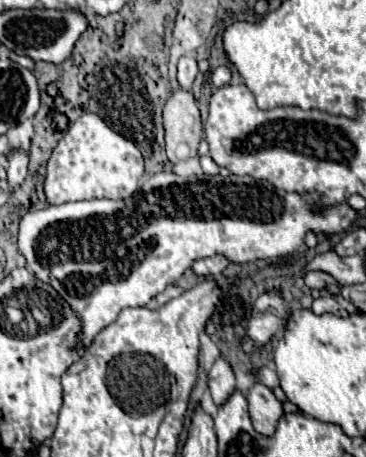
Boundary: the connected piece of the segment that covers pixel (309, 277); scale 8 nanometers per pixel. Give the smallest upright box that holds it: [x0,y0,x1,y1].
[304,271,326,289]

